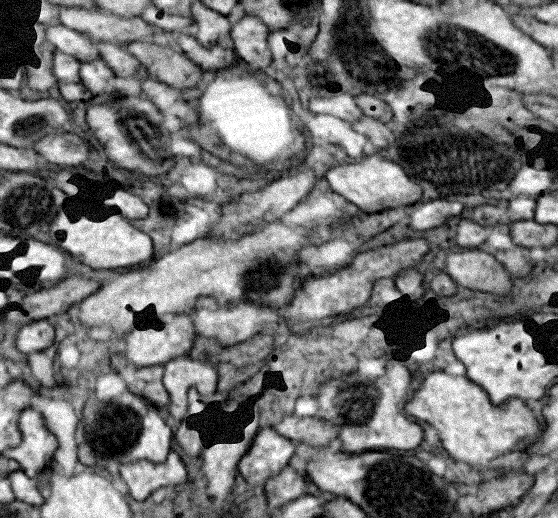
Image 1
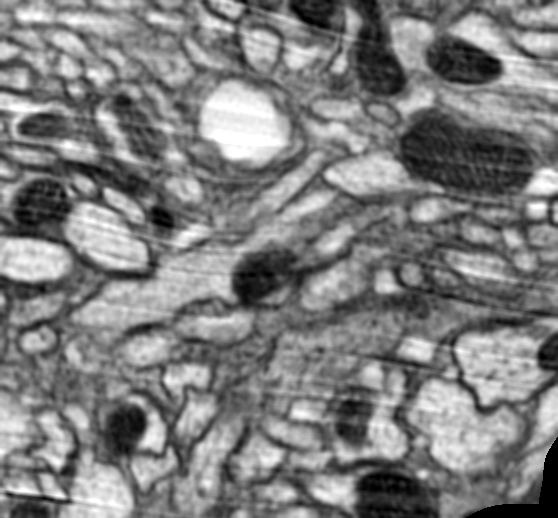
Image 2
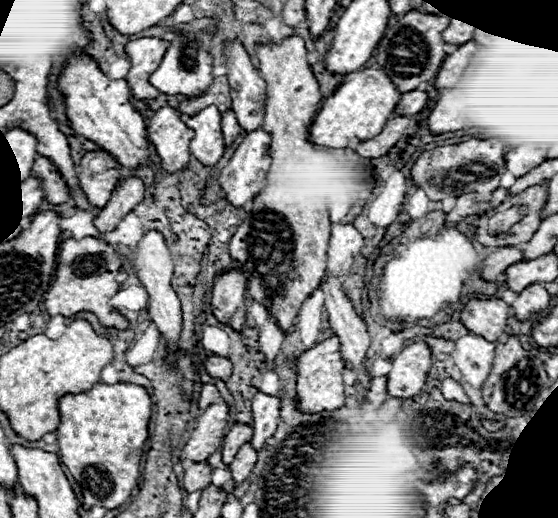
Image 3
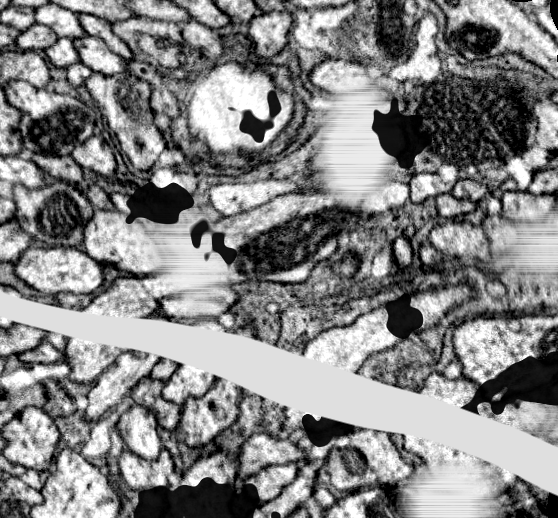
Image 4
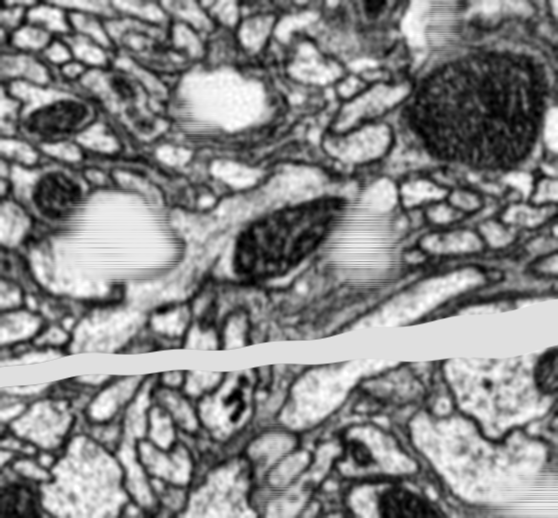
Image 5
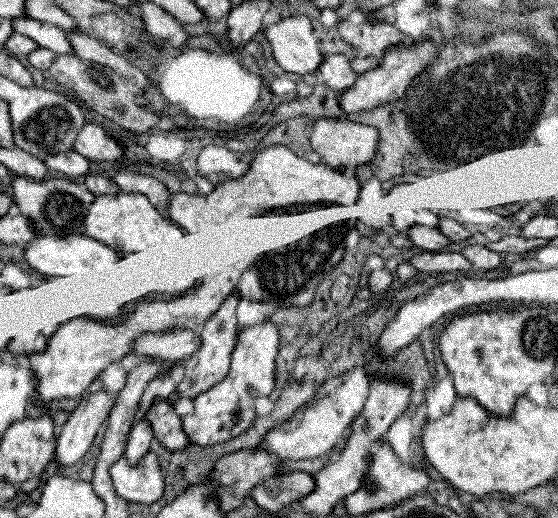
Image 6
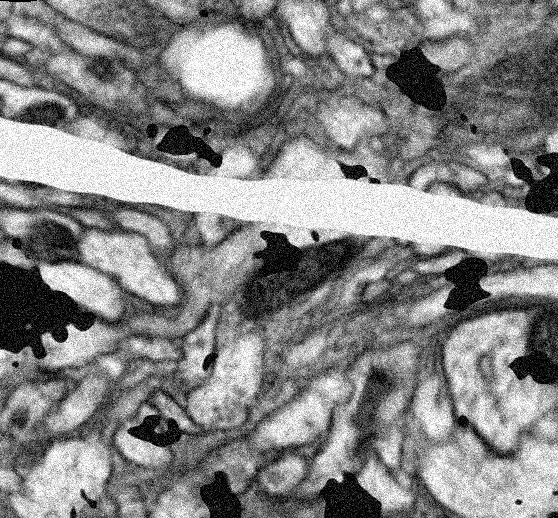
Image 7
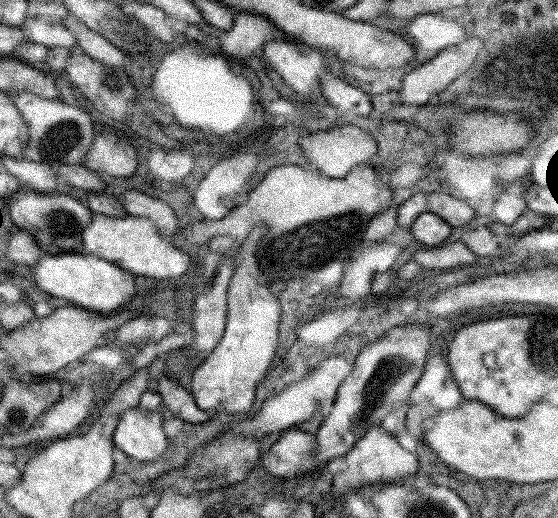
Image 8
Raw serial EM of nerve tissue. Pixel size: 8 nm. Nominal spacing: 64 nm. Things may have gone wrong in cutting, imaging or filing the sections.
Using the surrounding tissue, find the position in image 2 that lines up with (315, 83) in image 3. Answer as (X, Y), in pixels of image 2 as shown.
(98, 287)

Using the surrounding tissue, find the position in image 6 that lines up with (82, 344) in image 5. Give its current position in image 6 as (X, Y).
(65, 358)

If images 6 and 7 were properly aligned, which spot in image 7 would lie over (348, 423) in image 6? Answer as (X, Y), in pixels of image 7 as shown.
(334, 415)

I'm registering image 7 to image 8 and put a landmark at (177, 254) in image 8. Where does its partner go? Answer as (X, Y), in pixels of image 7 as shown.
(172, 282)

